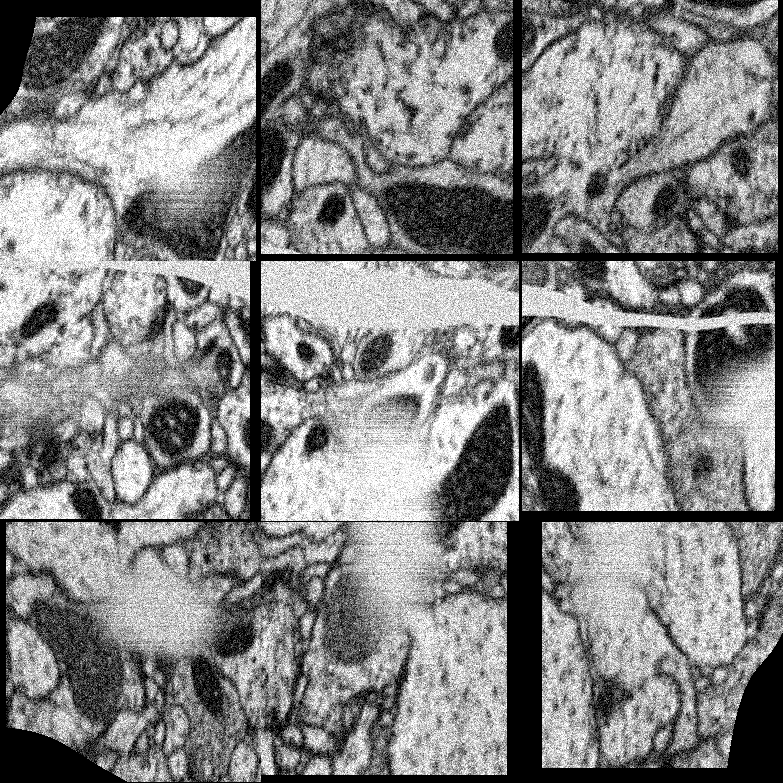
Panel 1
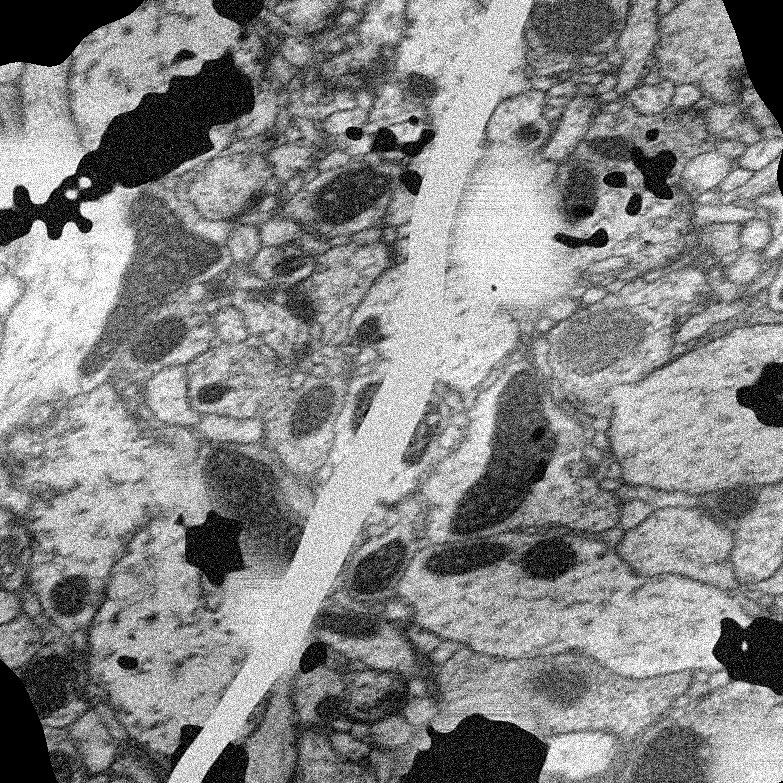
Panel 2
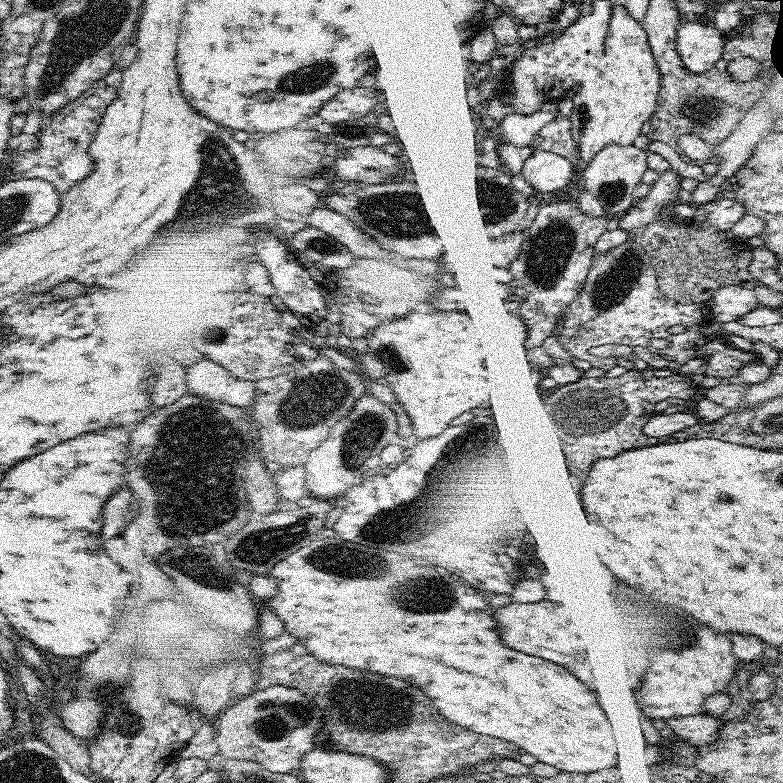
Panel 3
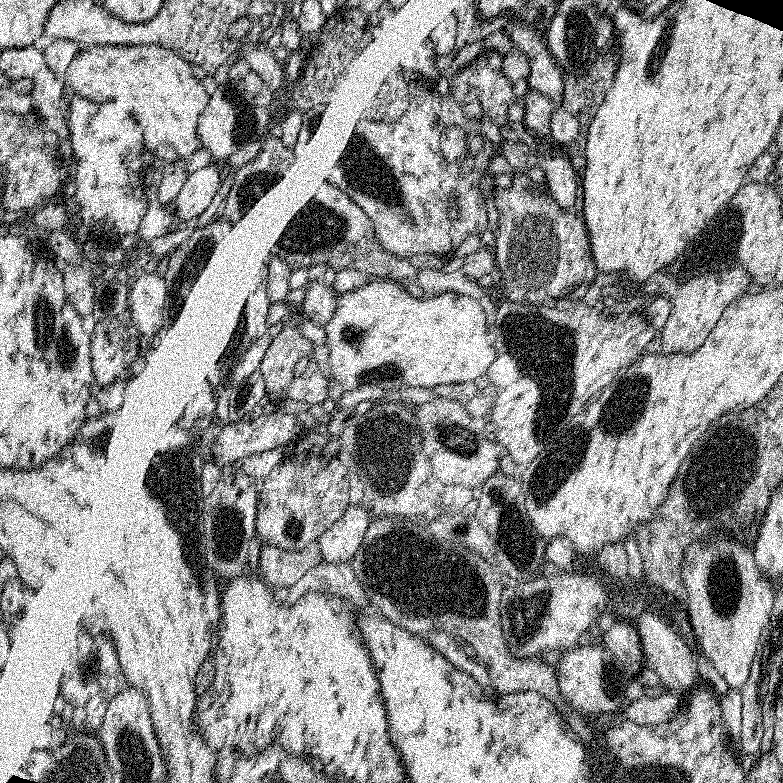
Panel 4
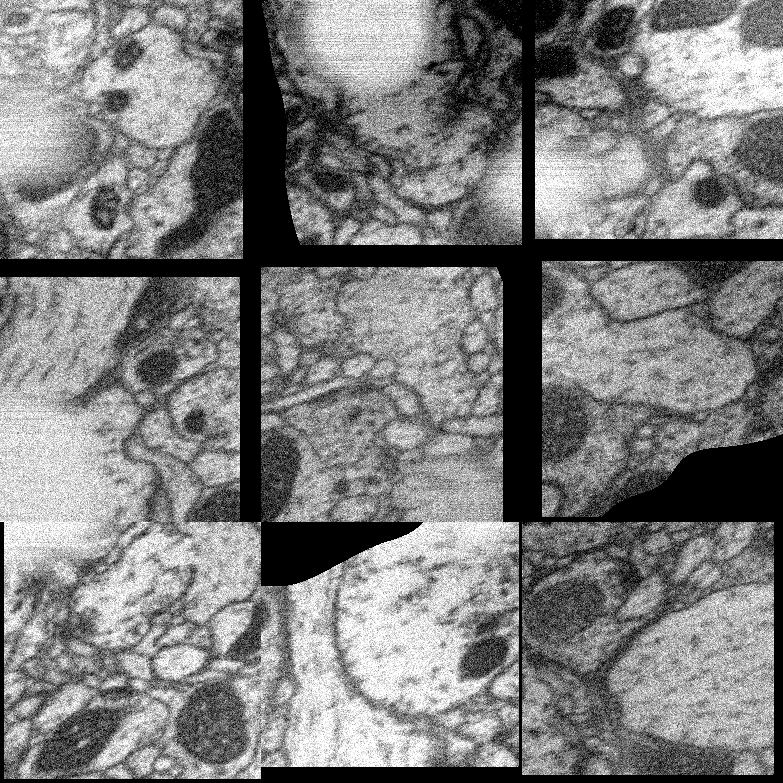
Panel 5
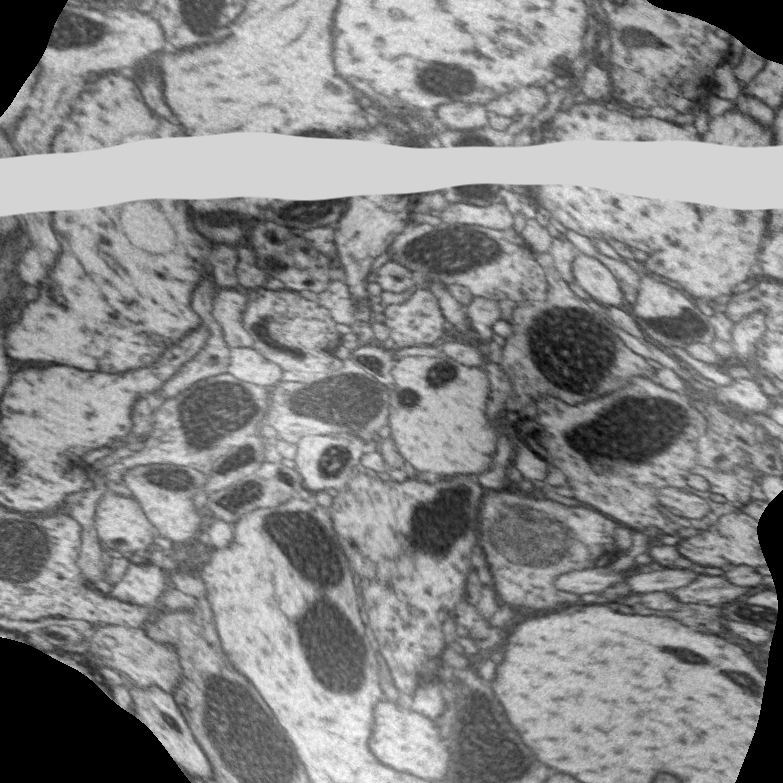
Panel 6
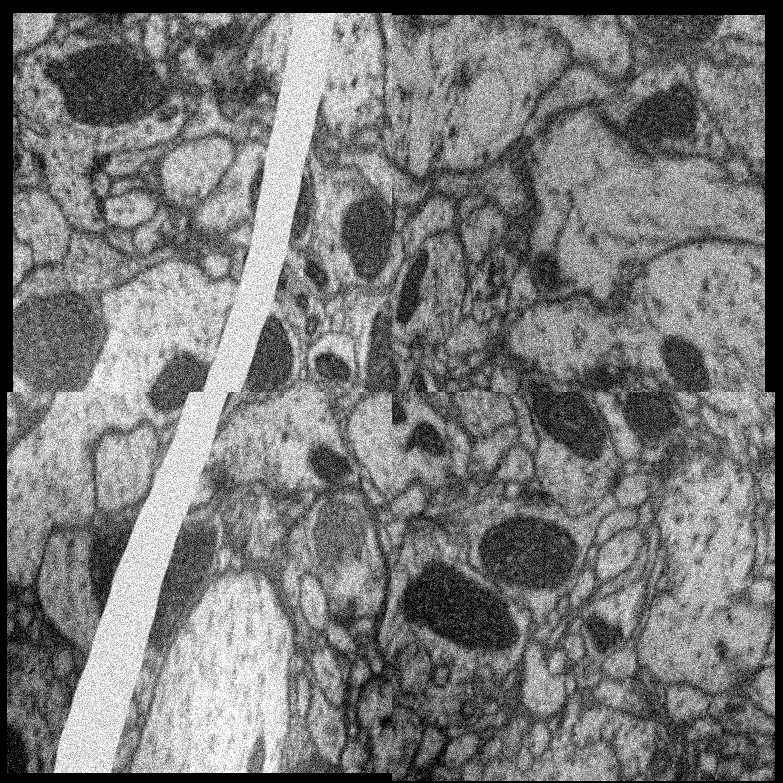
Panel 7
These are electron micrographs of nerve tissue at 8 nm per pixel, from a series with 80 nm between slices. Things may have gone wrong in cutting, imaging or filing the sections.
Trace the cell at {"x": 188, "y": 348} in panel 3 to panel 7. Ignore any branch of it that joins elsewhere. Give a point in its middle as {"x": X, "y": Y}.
{"x": 436, "y": 213}

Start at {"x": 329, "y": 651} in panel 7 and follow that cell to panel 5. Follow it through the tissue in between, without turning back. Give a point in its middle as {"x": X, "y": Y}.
{"x": 696, "y": 550}

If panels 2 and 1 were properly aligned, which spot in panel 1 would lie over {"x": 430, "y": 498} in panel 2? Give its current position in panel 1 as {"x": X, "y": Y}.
{"x": 462, "y": 399}

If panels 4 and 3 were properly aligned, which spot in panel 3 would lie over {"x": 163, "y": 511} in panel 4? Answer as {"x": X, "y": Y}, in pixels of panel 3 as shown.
{"x": 190, "y": 201}

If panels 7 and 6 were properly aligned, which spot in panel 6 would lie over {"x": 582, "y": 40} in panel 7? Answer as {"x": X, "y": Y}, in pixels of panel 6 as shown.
{"x": 109, "y": 49}

